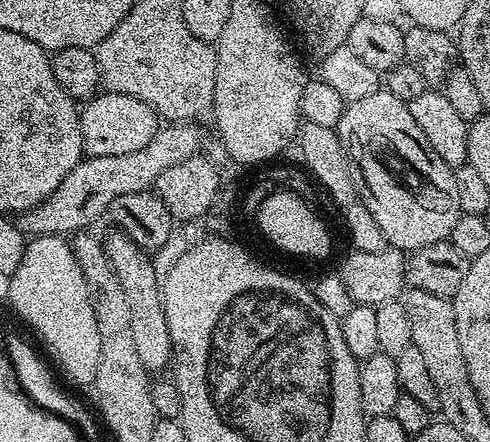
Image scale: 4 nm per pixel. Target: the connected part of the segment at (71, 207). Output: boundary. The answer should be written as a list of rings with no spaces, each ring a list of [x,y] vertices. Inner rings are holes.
[[[174,121],[169,125],[159,126],[156,137],[144,145],[144,149],[136,149],[136,153],[124,153],[120,157],[100,157],[92,155],[84,157],[60,181],[60,185],[43,203],[36,205],[31,211],[23,211],[17,216],[16,226],[23,236],[56,235],[70,237],[75,233],[85,232],[98,218],[109,212],[112,201],[116,197],[124,197],[124,193],[149,191],[154,182],[164,173],[164,169],[176,165],[176,161],[184,161],[188,157],[199,154],[202,135],[190,121]]]

